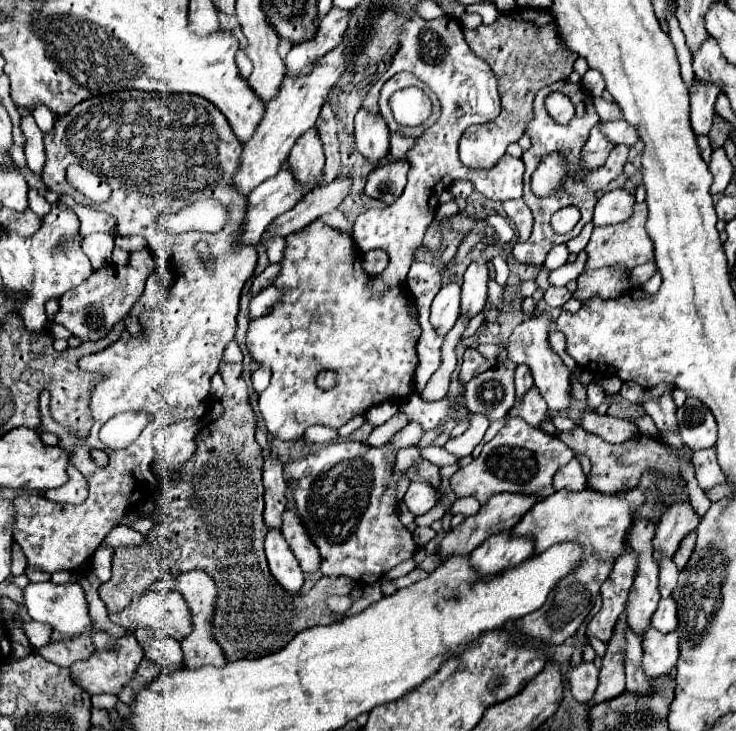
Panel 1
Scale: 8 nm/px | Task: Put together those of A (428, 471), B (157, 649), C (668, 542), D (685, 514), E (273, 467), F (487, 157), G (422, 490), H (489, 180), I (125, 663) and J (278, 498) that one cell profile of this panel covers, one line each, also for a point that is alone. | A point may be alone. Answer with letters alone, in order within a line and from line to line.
A
B
C D
E J
F
G
H
I

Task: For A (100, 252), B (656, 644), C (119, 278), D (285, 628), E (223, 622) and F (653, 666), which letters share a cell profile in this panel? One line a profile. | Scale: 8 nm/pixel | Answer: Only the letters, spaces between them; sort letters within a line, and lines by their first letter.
A
B F
C
D E

